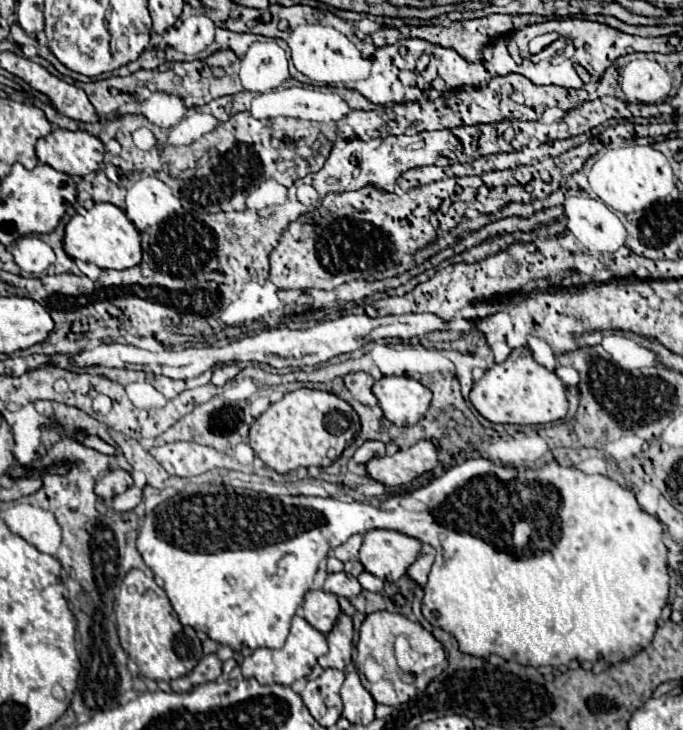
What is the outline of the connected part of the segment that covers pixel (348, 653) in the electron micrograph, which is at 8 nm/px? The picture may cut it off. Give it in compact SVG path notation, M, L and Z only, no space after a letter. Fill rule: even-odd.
M340 615L334 623L334 629L328 633L328 653L326 657L320 657L320 667L328 669L344 669L352 661L352 619L346 615Z

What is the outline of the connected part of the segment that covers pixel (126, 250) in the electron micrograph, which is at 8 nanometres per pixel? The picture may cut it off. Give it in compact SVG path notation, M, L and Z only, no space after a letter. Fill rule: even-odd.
M98 203L94 205L88 215L76 215L66 225L64 237L64 251L86 263L94 263L102 269L128 269L142 261L142 247L140 247L140 233L126 217L126 213L112 205L112 203Z

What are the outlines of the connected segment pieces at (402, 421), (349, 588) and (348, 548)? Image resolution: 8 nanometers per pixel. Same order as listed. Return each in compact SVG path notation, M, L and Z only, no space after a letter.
M382 377L380 381L374 383L372 393L378 397L386 419L398 427L414 425L426 413L426 409L430 407L430 399L432 399L432 391L412 377Z
M340 571L340 573L330 573L330 575L326 575L324 591L334 593L334 595L342 595L342 597L346 597L346 599L352 599L352 597L356 597L356 595L362 591L362 587L360 587L360 583L358 583L356 577L352 577L352 575Z
M352 535L346 543L342 543L342 545L338 545L338 547L334 549L334 557L340 559L340 561L356 559L360 545L362 545L362 535Z

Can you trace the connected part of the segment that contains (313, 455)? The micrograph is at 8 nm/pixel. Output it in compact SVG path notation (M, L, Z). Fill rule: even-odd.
M298 389L292 393L286 393L280 401L272 403L250 427L250 447L254 449L254 453L274 471L278 473L288 473L292 469L298 467L328 467L332 461L326 457L328 449L336 449L336 453L340 455L348 445L354 443L354 437L360 431L360 421L354 413L354 409L342 401L340 397L332 395L332 393L324 393L324 391L316 391L316 389Z

